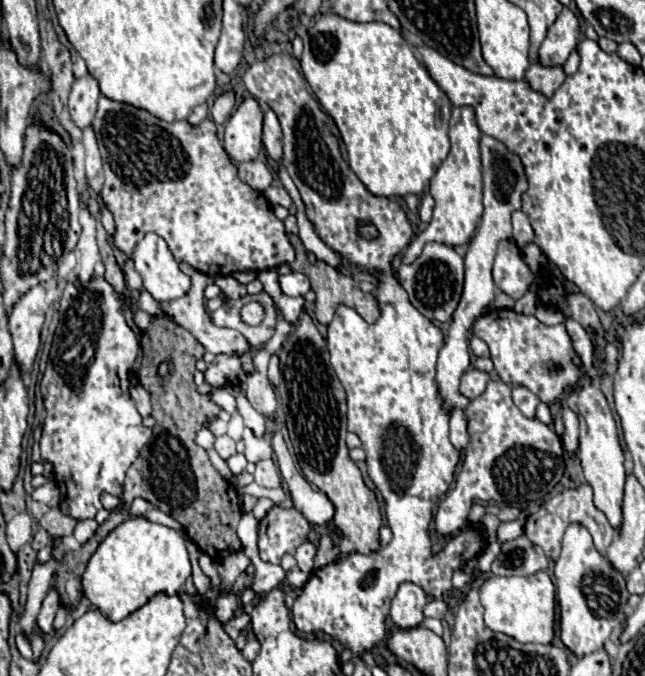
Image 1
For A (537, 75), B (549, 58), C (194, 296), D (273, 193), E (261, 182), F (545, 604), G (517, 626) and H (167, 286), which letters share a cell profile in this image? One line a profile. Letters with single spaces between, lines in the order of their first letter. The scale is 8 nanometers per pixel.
A
B
C
D
E
F G
H

